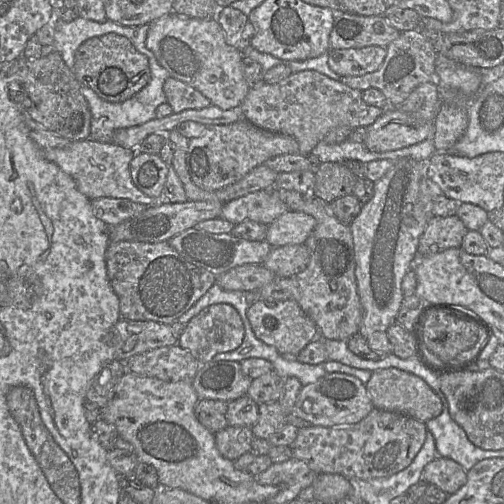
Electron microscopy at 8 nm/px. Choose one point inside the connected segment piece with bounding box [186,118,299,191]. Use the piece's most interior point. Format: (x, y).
(225, 153)

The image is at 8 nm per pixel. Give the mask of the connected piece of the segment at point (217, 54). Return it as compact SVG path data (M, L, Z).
M172 11L149 26L146 46L170 77L195 88L223 110L239 109L251 84L242 71L242 52L226 43L224 30L216 18L189 18Z

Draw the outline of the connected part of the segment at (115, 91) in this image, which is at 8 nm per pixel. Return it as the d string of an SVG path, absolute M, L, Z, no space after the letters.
M116 33L86 40L76 51L73 72L81 85L92 89L109 102L123 102L144 88L150 81L148 58L131 41Z

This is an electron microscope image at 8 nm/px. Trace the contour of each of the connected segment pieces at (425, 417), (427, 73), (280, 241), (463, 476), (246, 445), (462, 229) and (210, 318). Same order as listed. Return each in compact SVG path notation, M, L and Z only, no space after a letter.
M395 367L373 371L366 389L374 408L403 413L423 423L439 416L443 409L438 395L422 378Z
M419 29L400 32L400 35L387 45L386 51L385 59L376 71L362 76L341 76L341 82L360 91L376 88L386 97L387 107L398 107L417 86L435 78L438 54Z
M287 211L268 225L266 241L273 247L303 244L316 227L316 220L309 214Z
M437 457L423 469L422 478L448 495L458 491L467 481L467 471L456 461Z
M230 426L215 433L216 447L225 458L235 461L251 451L254 434L251 428Z
M433 216L427 223L417 247L417 256L426 257L449 248L462 246L468 229L457 216Z
M218 303L207 306L194 316L186 324L177 344L188 350L200 363L207 363L219 353L238 349L244 335L244 324L238 311L230 304Z

